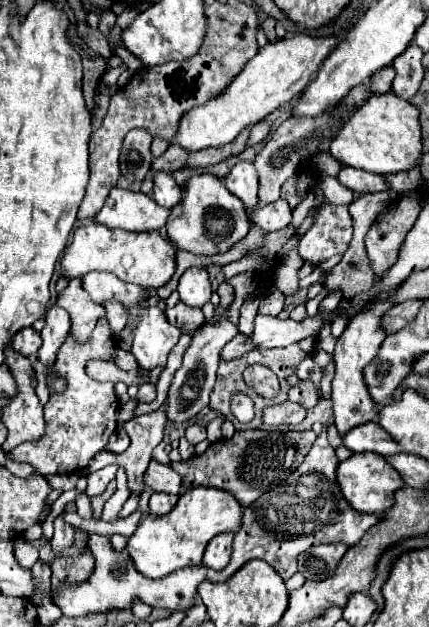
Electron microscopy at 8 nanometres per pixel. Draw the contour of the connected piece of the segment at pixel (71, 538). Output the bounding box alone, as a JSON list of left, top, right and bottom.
[51,513,75,555]

